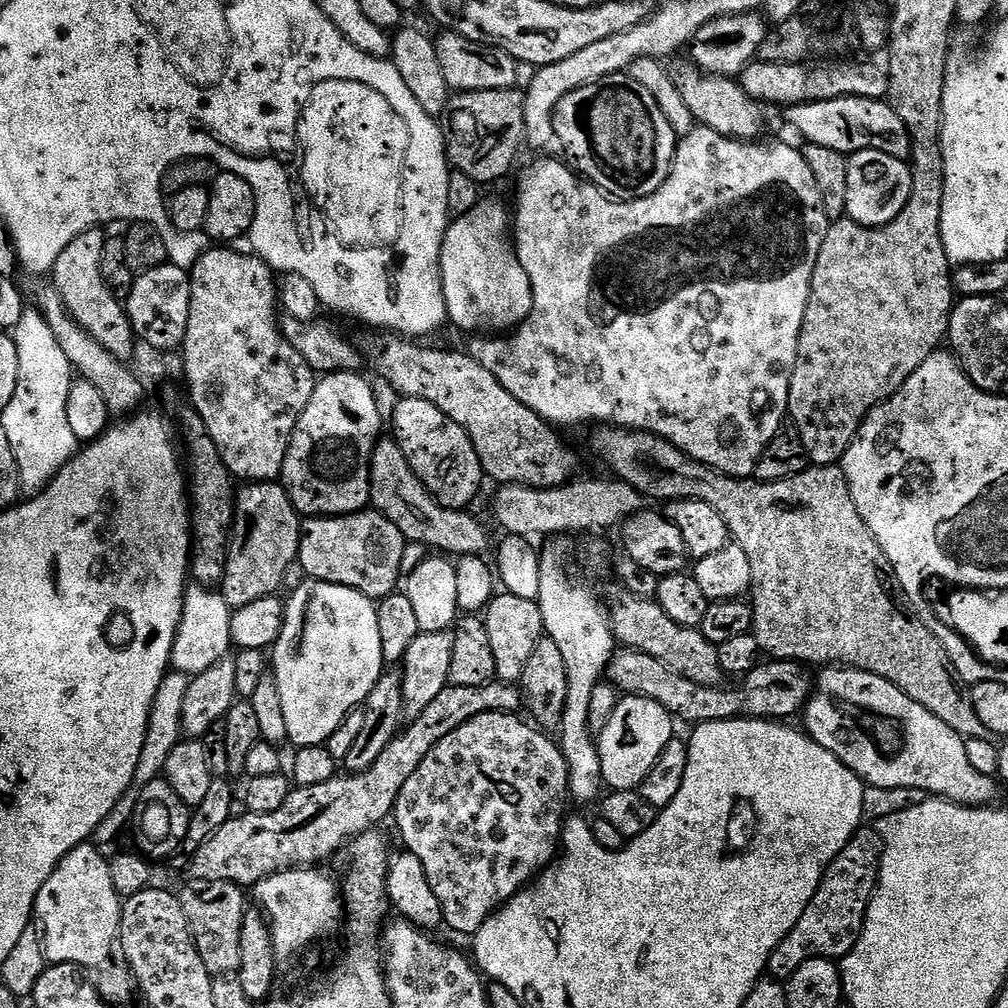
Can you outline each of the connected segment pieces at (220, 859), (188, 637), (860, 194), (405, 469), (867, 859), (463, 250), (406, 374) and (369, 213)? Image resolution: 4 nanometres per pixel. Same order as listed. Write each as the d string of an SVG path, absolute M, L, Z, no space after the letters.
M493 682L482 686L458 686L449 684L418 714L418 718L408 720L403 725L402 731L395 736L382 750L382 755L378 757L378 762L370 766L364 772L354 772L351 774L338 774L330 782L322 782L322 786L306 786L305 788L293 787L290 798L278 806L270 814L254 814L245 811L244 816L233 815L231 820L226 821L218 830L207 840L202 847L195 849L192 856L191 879L210 880L212 882L234 882L241 886L255 886L260 880L265 880L267 876L274 875L275 872L283 872L285 868L299 868L301 866L316 866L320 860L328 860L336 851L343 849L345 845L362 835L364 832L373 831L384 819L393 815L396 799L406 786L406 781L410 779L410 774L422 766L422 758L430 754L430 750L446 734L454 734L458 726L470 722L478 714L487 712L510 712L515 713L516 707L521 707L522 692L517 685L501 684Z
M195 582L189 583L188 591L184 594L182 622L172 647L171 667L191 678L202 674L202 670L210 670L214 662L225 659L234 648L230 634L232 613L233 609L229 608L219 591L204 588Z
M862 150L848 156L848 177L846 178L847 219L867 228L881 228L894 222L902 214L902 206L910 198L912 169L907 163L878 150Z
M392 438L376 441L370 470L371 507L385 516L403 534L405 541L423 544L425 549L453 557L484 556L488 548L488 532L471 516L471 511L458 508L444 508L428 492L428 487L414 474L406 454L402 454L399 444Z
M864 826L859 832L855 832L852 841L841 850L838 858L834 858L834 862L826 870L814 898L810 898L806 910L802 910L802 918L798 918L798 926L794 926L794 930L790 930L790 934L786 934L786 938L782 938L782 942L774 950L774 954L770 954L767 975L771 979L787 982L796 973L798 966L802 966L806 962L811 960L836 962L846 953L852 951L862 934L866 910L872 901L876 883L880 881L880 860L882 857L884 857L884 843L875 827Z
M481 199L470 214L455 217L449 223L440 251L440 277L448 320L468 334L504 334L519 328L532 309L532 287L522 262L516 257L513 233L510 231L510 208L496 200Z
M387 330L373 331L362 343L362 352L366 357L366 364L404 398L418 398L438 406L446 418L458 422L462 430L470 438L474 450L478 454L478 462L482 466L485 477L489 481L497 480L497 485L520 484L530 488L556 488L562 487L577 475L576 456L564 445L557 429L543 420L530 406L522 406L486 366L482 366L469 356L467 351L447 352L444 348L423 348L423 343L412 338L405 338Z
M332 82L319 84L308 100L304 113L300 115L300 131L298 133L298 152L302 159L299 161L300 178L304 191L308 193L313 204L324 213L336 220L336 228L348 236L348 240L392 240L396 236L396 224L400 224L400 192L392 192L392 188L400 188L400 160L404 160L404 144L408 144L408 136L404 136L404 124L396 120L396 112L380 100L380 94L369 92L363 84L347 82Z

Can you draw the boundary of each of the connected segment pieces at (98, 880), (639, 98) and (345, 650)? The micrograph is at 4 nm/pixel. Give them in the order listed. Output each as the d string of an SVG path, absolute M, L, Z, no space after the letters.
M85 842L79 844L46 878L42 890L38 890L35 919L40 920L38 925L44 942L44 959L49 965L75 964L81 969L100 968L112 956L112 947L117 947L120 935L120 914L122 911L122 898L118 890L114 890L114 882L110 879L109 857L95 843Z
M626 74L604 76L593 84L567 92L554 110L554 134L555 143L564 147L563 155L571 161L575 171L583 179L595 184L601 192L621 202L649 196L664 185L672 173L672 160L676 156L678 143L676 131L670 122L666 122L658 102L654 102L654 94L650 94L642 82L634 82L634 78Z
M311 578L303 582L305 584L300 584L293 590L292 597L287 597L282 634L270 649L270 668L276 678L278 694L282 697L282 714L286 718L288 739L296 748L327 745L330 734L338 730L346 714L367 701L370 690L374 690L386 671L374 601L346 586Z

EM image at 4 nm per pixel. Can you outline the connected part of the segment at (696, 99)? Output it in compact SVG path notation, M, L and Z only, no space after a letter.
M691 59L679 60L675 61L676 65L671 65L672 81L674 86L678 86L678 94L682 94L682 99L697 125L714 130L731 140L755 141L756 135L764 128L765 109L760 101L750 98L743 83L737 82L733 77L712 76L703 72Z

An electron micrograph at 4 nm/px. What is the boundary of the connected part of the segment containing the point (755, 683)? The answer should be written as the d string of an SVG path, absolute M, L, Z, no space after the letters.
M617 647L612 653L606 673L607 683L619 688L621 693L630 696L641 696L658 702L677 721L685 720L689 726L735 720L737 718L755 718L757 720L787 721L787 716L803 713L814 691L814 676L799 660L774 660L761 662L754 670L739 677L738 682L715 688L698 686L682 674L674 674L670 666L642 654L642 650Z

